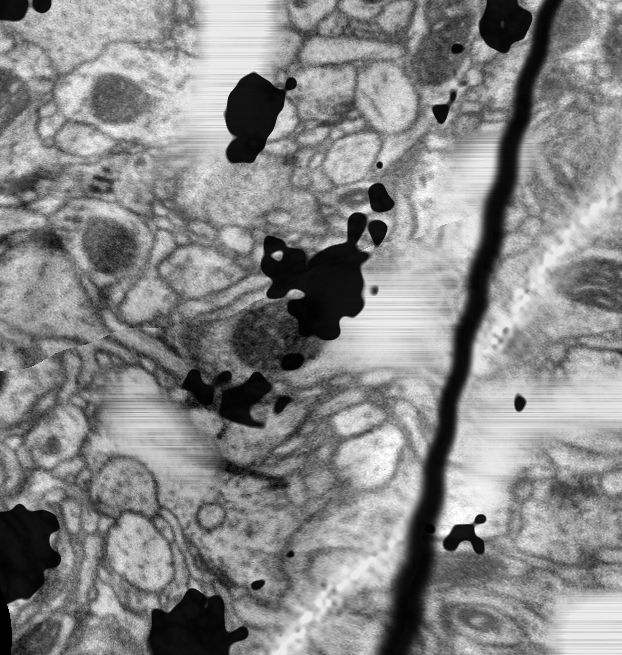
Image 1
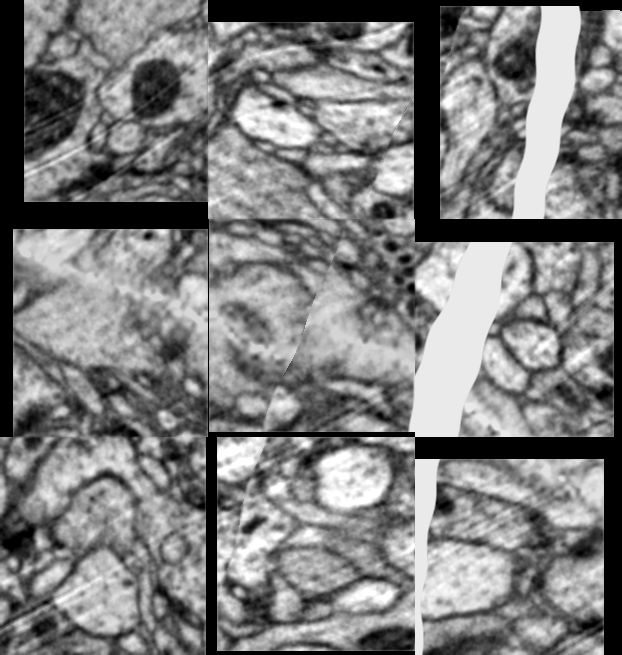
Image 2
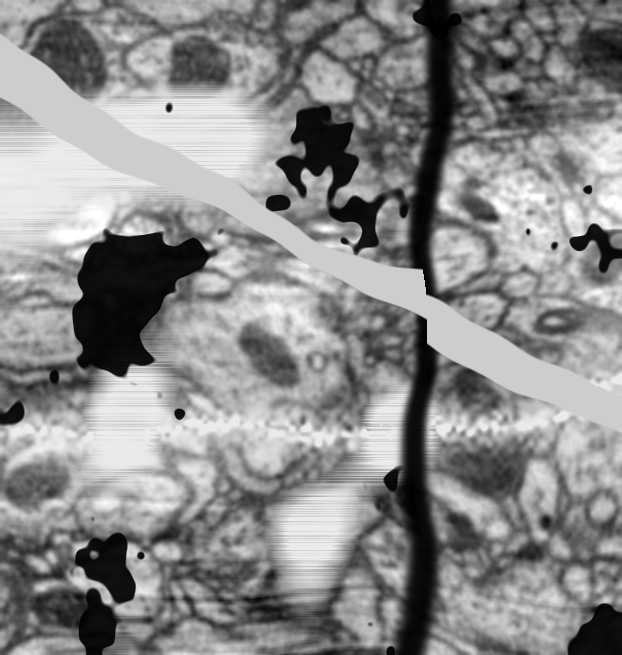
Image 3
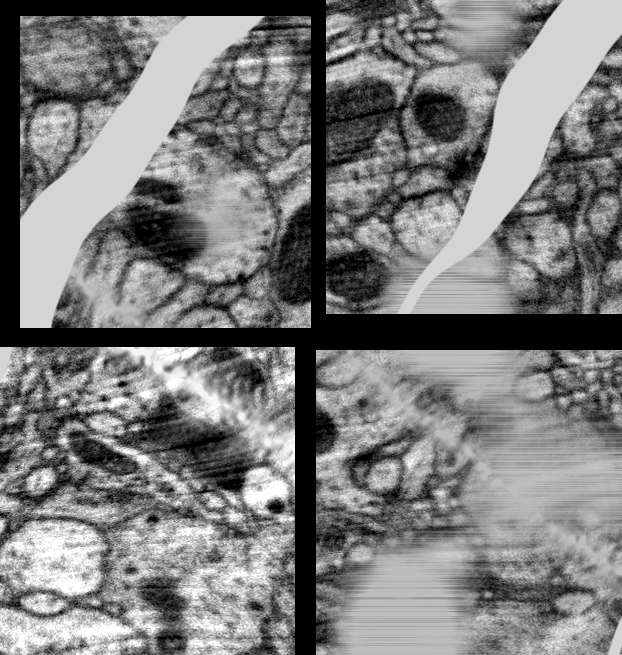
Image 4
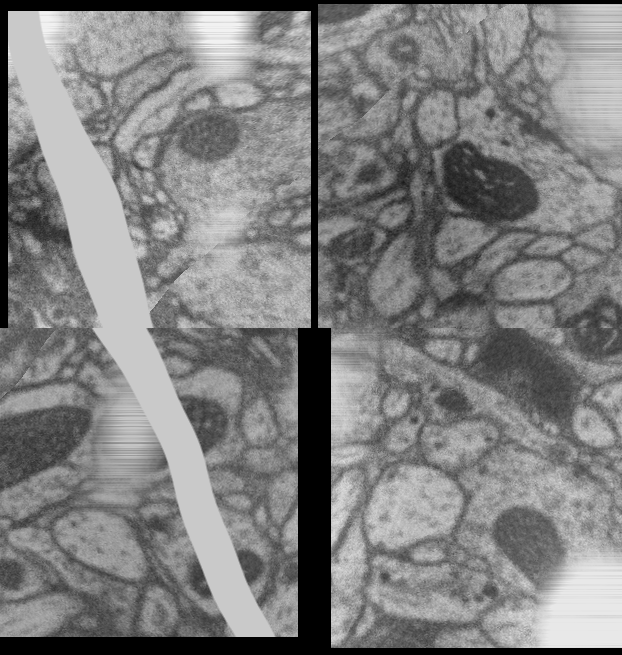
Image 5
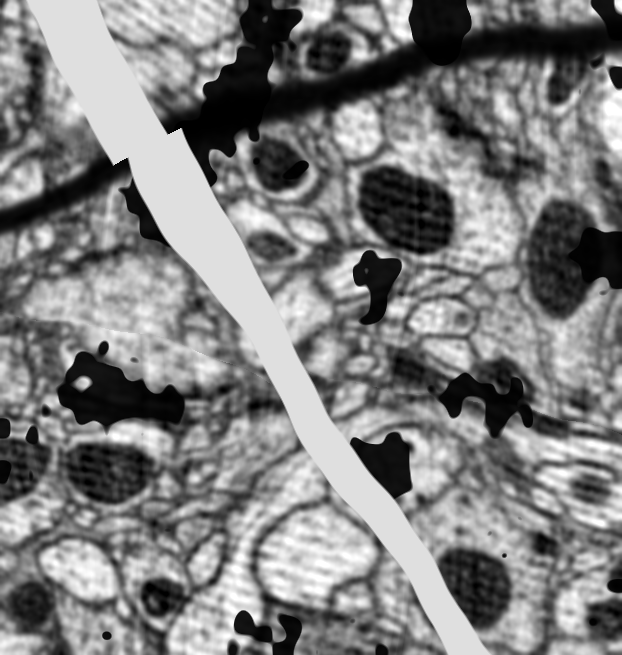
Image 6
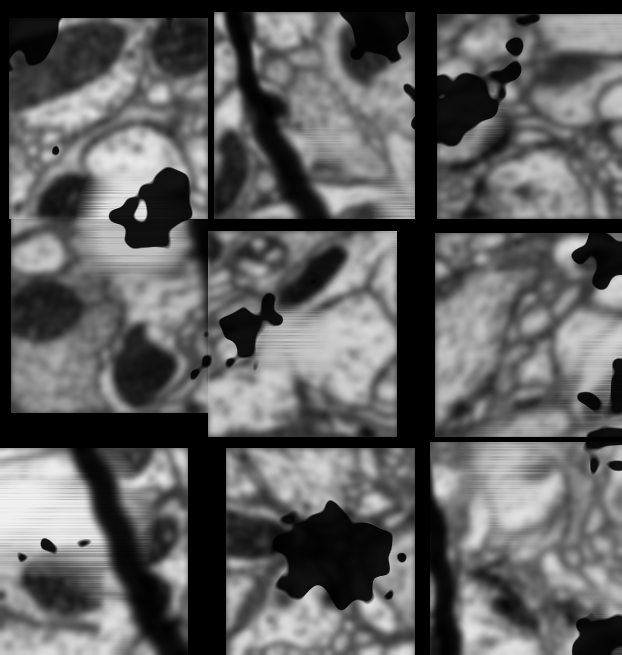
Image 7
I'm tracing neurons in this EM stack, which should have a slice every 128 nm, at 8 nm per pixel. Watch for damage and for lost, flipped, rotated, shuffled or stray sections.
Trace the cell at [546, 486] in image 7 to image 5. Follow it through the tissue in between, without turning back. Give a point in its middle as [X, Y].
[547, 57]

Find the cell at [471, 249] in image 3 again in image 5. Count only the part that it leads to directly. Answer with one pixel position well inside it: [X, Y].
[456, 238]

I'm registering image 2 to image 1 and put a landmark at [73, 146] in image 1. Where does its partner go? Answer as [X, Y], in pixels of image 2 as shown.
[121, 143]

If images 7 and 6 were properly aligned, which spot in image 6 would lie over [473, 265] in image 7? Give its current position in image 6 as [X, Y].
[127, 249]

